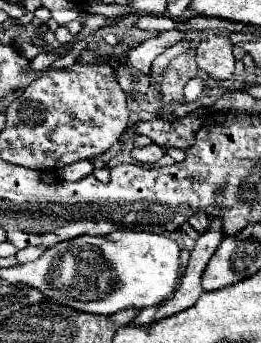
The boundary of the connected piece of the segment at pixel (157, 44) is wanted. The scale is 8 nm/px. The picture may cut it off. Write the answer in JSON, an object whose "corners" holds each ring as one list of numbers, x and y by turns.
{"corners":[[176,29,166,31,166,33,160,33,158,37,148,39,148,41,144,41,144,43,140,43,138,47,130,49,128,63,134,65,134,67,136,67,138,71,142,71,144,75,148,75,148,73,150,73,150,67,152,67,152,61,154,61,164,49,168,49,168,47,172,47,174,43,184,41,184,39,188,39,188,35,182,33,182,31,176,31]]}

